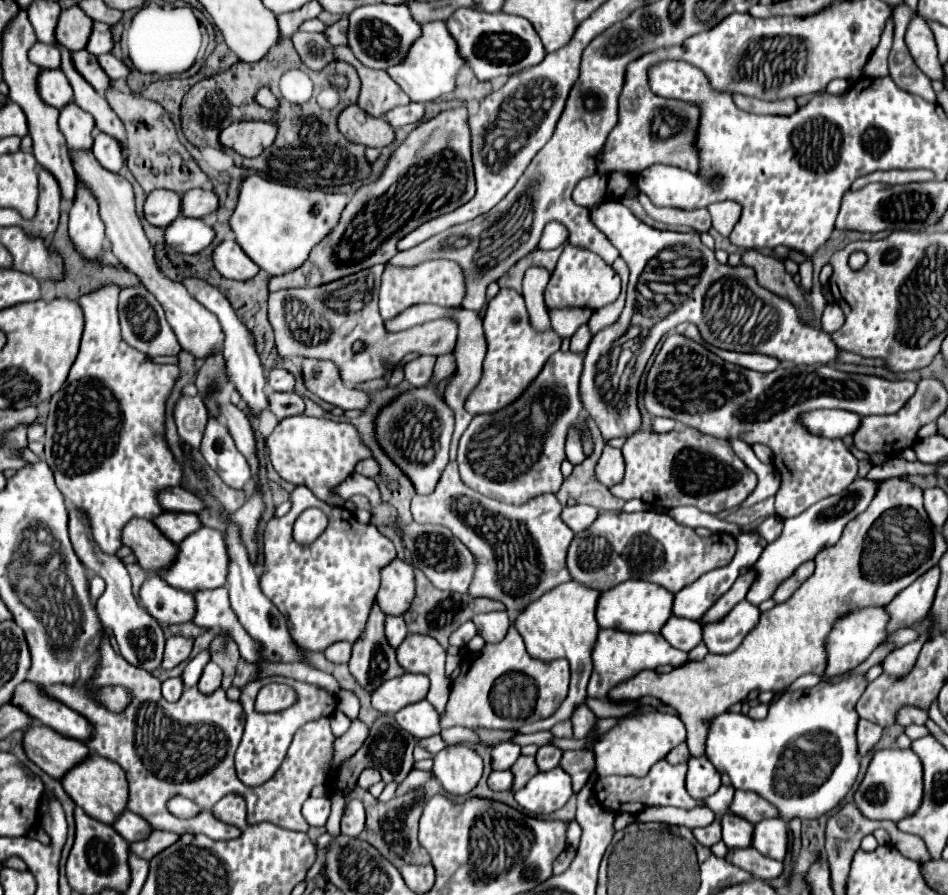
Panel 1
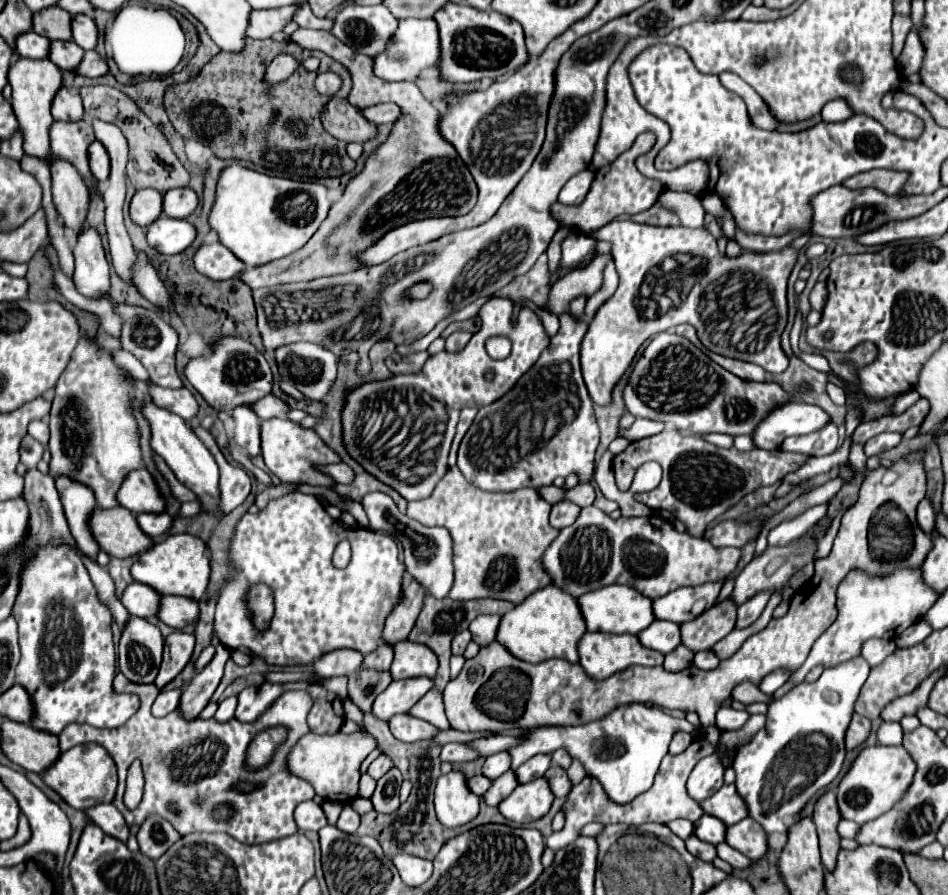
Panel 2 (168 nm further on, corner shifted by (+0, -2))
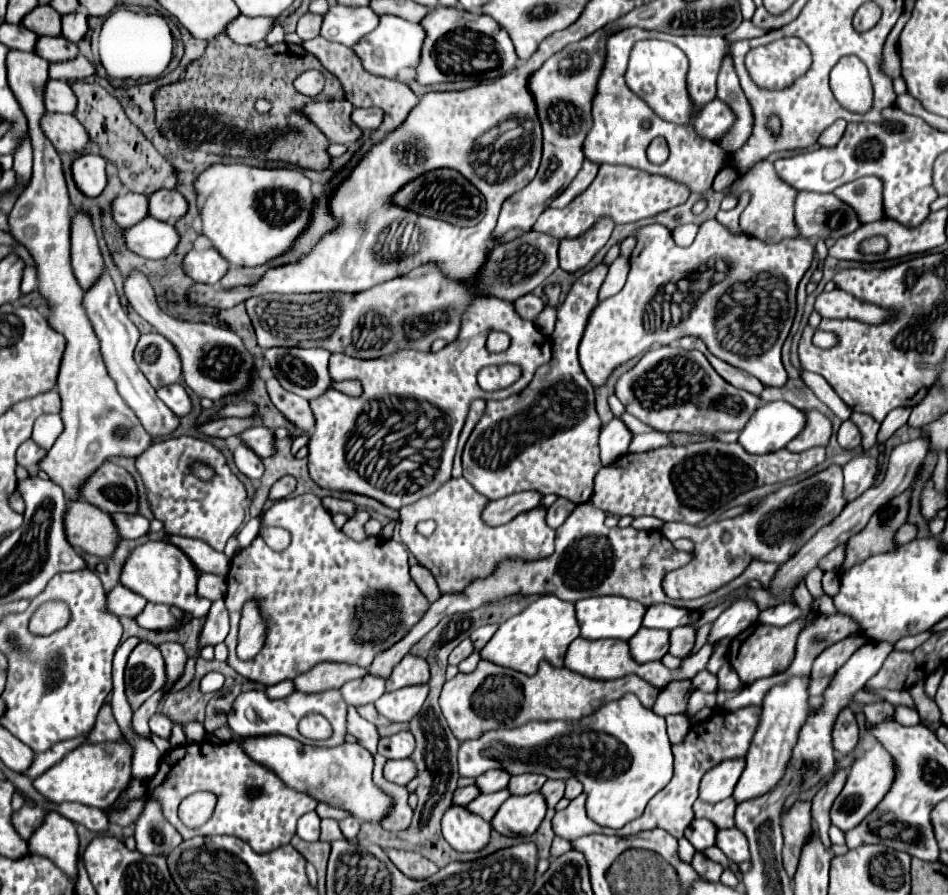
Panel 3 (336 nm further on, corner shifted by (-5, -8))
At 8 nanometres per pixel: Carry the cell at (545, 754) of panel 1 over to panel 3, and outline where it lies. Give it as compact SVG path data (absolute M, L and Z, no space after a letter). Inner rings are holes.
M521 774L521 776L511 776L507 790L513 796L521 796L521 794L531 794L541 790L541 786L545 784L545 776L543 774Z

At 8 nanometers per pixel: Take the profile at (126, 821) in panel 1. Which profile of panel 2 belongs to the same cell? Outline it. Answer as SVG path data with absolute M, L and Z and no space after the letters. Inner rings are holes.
M100 804L100 806L94 806L90 810L86 810L86 816L98 824L106 834L122 840L122 842L128 842L130 838L130 826L124 822L124 816L120 814L120 810L116 810L116 806L112 804Z

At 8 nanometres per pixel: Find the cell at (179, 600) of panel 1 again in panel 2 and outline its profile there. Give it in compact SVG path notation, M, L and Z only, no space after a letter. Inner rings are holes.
M132 582L122 594L122 604L134 616L154 618L156 610L160 610L160 596L162 594L156 594L152 586L144 586L142 582Z

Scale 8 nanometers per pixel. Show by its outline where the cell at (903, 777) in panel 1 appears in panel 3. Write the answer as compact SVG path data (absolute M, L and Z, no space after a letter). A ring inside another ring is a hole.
M875 744L871 750L867 750L861 758L857 758L849 770L847 782L841 790L841 794L835 798L833 808L831 808L831 824L845 830L855 828L857 824L861 824L861 820L881 802L881 798L889 792L891 784L895 778L895 766L893 766L893 758L879 746Z

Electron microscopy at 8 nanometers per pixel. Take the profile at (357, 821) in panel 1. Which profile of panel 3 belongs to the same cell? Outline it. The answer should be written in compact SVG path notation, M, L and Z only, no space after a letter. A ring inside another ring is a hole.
M343 818L341 822L339 822L339 828L341 828L341 832L343 832L343 836L347 838L347 840L355 840L357 838L357 832L359 832L359 828L361 828L361 822L357 820L357 818Z

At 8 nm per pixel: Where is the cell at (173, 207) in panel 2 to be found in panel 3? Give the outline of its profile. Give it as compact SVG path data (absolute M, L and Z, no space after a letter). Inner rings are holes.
M157 190L149 196L149 216L163 220L163 222L175 222L187 212L187 202L177 190Z

